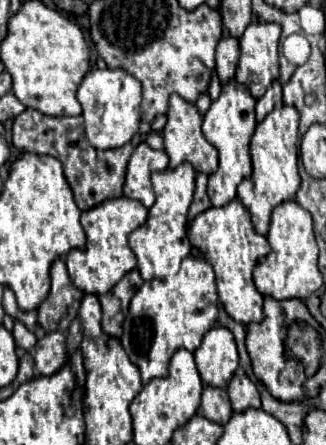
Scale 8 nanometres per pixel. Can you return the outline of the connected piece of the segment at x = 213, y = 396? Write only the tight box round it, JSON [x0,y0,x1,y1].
[199,386,233,424]

